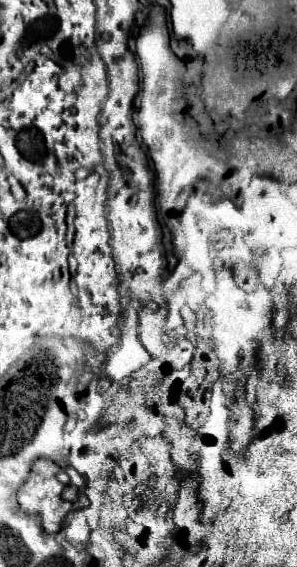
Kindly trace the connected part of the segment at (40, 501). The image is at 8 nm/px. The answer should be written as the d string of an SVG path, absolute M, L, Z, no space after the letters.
M37 460L33 470L31 470L31 476L27 478L27 482L23 484L23 488L17 492L17 502L21 506L21 510L29 512L29 514L39 514L41 516L41 524L43 524L43 530L53 534L53 532L59 532L65 524L65 518L75 512L75 510L81 510L81 508L87 508L87 498L85 496L79 496L77 502L67 502L61 498L61 492L65 488L65 484L57 478L61 472L65 472L69 476L69 484L77 486L79 492L83 492L87 488L87 478L83 478L83 474L79 474L73 466L59 466L51 460Z

